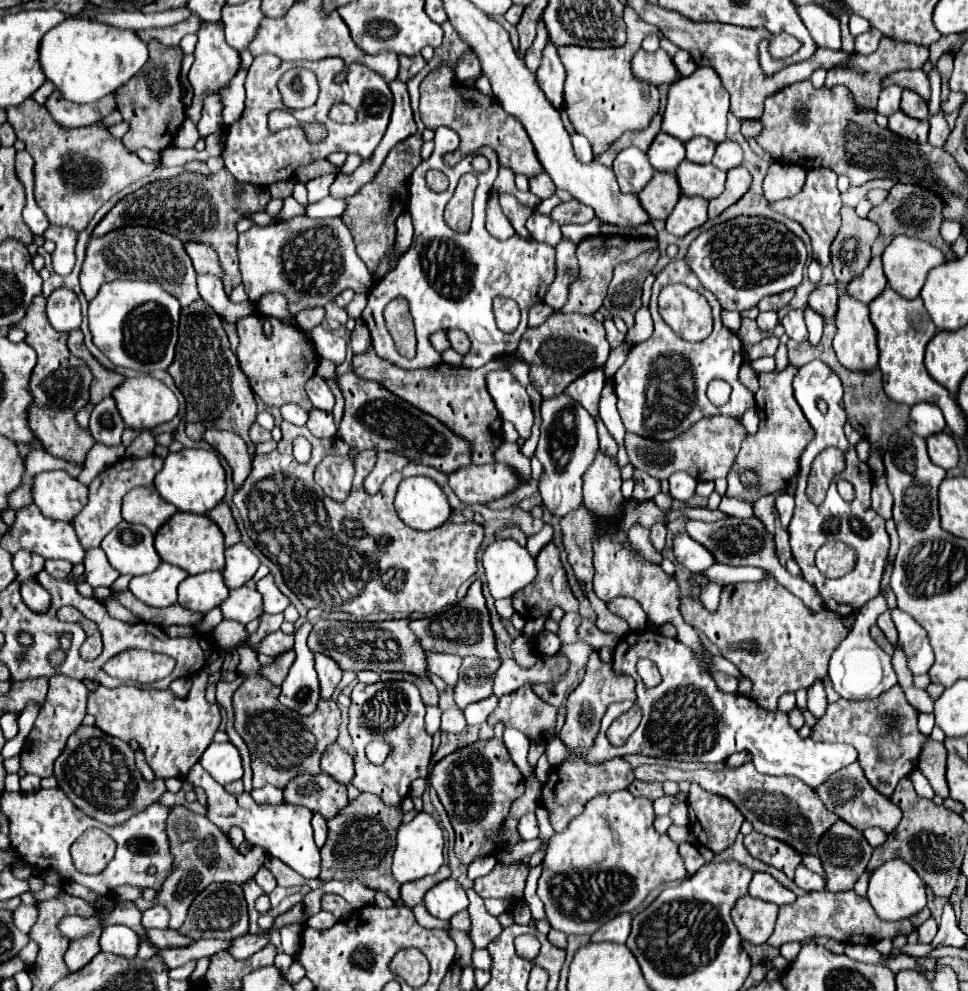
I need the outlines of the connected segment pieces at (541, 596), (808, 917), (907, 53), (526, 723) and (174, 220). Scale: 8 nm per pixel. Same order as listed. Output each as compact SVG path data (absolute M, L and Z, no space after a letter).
M552 542L538 554L536 566L538 576L518 596L514 596L514 610L532 620L548 614L554 606L560 606L564 612L578 612L578 600L570 592L566 572L558 560L558 548Z
M828 890L822 892L810 892L802 898L798 898L794 904L780 906L780 914L776 920L776 928L768 940L770 946L780 948L786 942L802 942L812 936L826 936L844 944L876 944L884 938L894 938L896 934L910 934L912 922L910 920L898 920L898 922L882 922L876 916L874 908L866 898L860 898L854 890L832 894Z
M882 38L880 40L880 46L876 52L864 56L864 54L854 54L852 56L852 64L850 68L832 68L828 70L828 76L826 76L826 88L832 88L832 86L846 86L856 104L862 106L862 108L868 108L868 110L876 110L876 102L878 102L878 94L882 90L880 86L880 80L892 72L898 72L898 70L908 70L908 68L918 68L922 66L922 62L928 58L928 48L926 46L918 46L918 44L906 44L902 40L890 40L890 38Z
M524 684L518 692L500 698L496 710L488 716L488 724L494 726L498 720L504 720L506 726L518 728L528 738L538 738L546 728L556 726L556 716L558 710L540 700L530 684Z
M222 168L218 174L208 174L208 176L182 172L176 178L152 182L122 198L94 228L92 236L102 236L122 226L152 226L180 238L182 242L206 242L218 252L220 264L226 270L224 290L226 294L230 294L230 290L242 282L242 274L238 268L238 254L236 254L236 242L238 242L236 222L254 212L264 212L268 202L270 202L268 188L244 186L242 196L238 196L236 182L230 176L230 172L226 172L226 168Z

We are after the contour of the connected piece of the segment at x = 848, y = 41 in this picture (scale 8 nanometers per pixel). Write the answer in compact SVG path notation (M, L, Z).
M840 22L840 28L842 28L842 50L846 52L854 52L854 40L856 36L850 34L850 28L848 28L848 22Z

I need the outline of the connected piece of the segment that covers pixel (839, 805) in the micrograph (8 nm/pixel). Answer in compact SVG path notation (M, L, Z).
M858 762L834 772L816 792L822 798L822 802L826 804L826 808L830 808L830 812L838 814L842 820L846 820L850 826L854 826L858 830L864 830L864 828L870 828L870 826L878 826L886 834L890 834L900 824L902 812L890 802L890 798L882 796L880 792L876 792L868 784L868 780L866 780L862 768L858 766Z

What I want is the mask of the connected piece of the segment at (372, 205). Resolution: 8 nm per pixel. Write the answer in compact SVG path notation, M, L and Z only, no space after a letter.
M416 132L414 136L402 140L398 146L394 146L380 172L376 174L376 178L362 186L358 190L356 196L346 198L348 202L348 212L342 216L342 220L346 222L346 226L350 228L354 242L356 242L356 252L358 256L366 262L368 270L372 272L374 282L376 278L376 266L380 262L380 258L384 256L384 252L394 244L394 234L396 234L396 218L404 212L406 204L408 204L408 184L410 184L410 174L412 170L422 162L420 158L420 148L422 148L422 134Z

